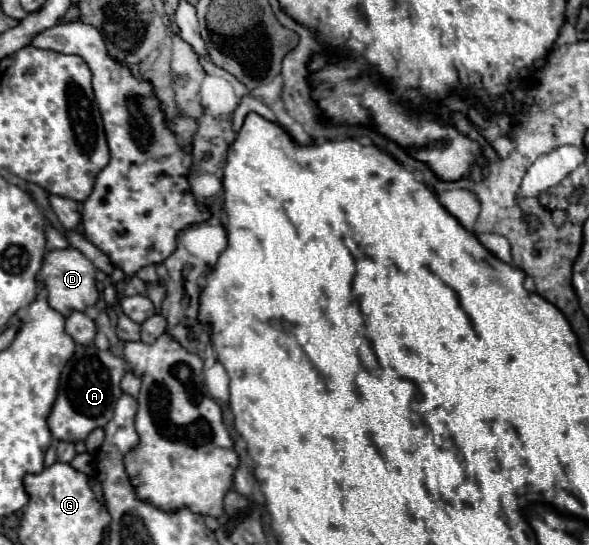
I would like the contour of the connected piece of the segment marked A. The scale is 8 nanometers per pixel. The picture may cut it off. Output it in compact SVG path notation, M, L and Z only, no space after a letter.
M77 344L75 354L69 358L61 374L57 400L47 416L47 424L51 428L53 438L79 442L85 440L91 430L103 428L113 418L115 402L123 394L119 388L123 374L125 374L125 364L119 356L113 356L111 352L103 352L93 344L89 346Z

